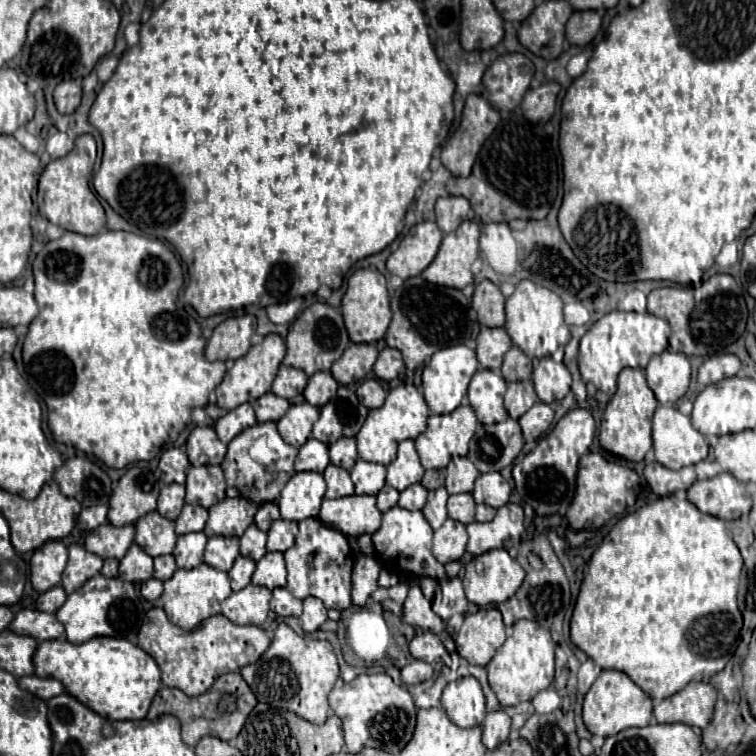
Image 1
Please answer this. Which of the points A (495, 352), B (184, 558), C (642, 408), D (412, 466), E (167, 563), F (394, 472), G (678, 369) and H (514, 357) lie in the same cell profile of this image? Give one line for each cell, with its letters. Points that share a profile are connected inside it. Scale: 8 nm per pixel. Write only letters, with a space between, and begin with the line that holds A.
A
B
C
D F
E
G
H

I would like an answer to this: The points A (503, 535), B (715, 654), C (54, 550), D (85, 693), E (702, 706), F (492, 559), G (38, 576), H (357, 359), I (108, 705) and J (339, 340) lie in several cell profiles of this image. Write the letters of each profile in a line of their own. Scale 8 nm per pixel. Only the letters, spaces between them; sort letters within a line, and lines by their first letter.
A
B
C G
D I
E
F
H
J

